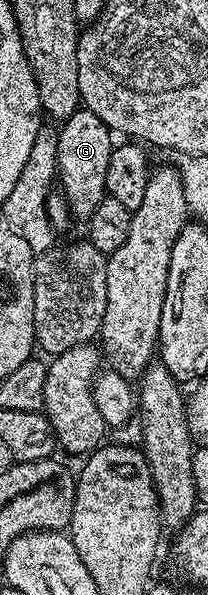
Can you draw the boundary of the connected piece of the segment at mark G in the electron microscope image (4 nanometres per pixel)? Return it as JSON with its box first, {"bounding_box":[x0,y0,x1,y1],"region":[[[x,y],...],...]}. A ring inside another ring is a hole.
{"bounding_box":[57,107,113,219],"region":[[[80,107],[68,121],[57,129],[57,185],[67,201],[70,216],[86,219],[97,211],[97,203],[107,196],[105,171],[109,167],[109,155],[113,148],[113,134],[93,111]],[[112,140],[112,141],[111,141]],[[61,188],[63,189],[61,189]]]}

